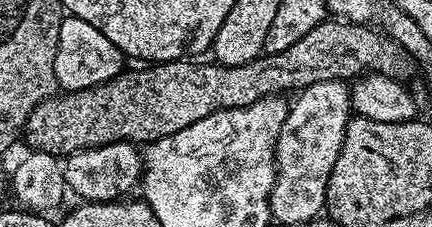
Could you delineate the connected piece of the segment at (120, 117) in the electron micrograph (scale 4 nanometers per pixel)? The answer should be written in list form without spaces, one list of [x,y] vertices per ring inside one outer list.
[[[339,18],[324,19],[318,26],[314,26],[314,30],[308,31],[299,42],[294,42],[294,46],[289,46],[286,50],[282,50],[282,54],[265,54],[242,66],[226,66],[225,64],[217,64],[215,62],[209,62],[209,64],[196,63],[200,62],[193,62],[191,59],[185,58],[182,60],[165,60],[157,63],[155,66],[140,66],[144,68],[138,69],[137,72],[125,70],[105,84],[99,84],[93,88],[78,90],[77,92],[64,92],[63,94],[50,97],[48,100],[43,100],[43,102],[32,111],[23,130],[23,135],[26,137],[26,140],[28,136],[28,148],[37,152],[48,152],[59,158],[65,158],[71,156],[73,152],[86,151],[88,148],[101,147],[103,144],[117,143],[120,140],[131,141],[137,146],[147,146],[155,142],[158,138],[166,138],[170,134],[178,134],[178,130],[186,130],[186,126],[194,126],[194,122],[198,122],[202,118],[214,114],[219,111],[220,108],[248,107],[252,103],[258,102],[258,100],[262,99],[264,96],[275,96],[277,94],[287,93],[287,88],[299,90],[310,87],[314,82],[326,82],[327,80],[343,80],[348,82],[351,81],[351,76],[358,78],[367,72],[380,72],[382,75],[391,76],[395,80],[404,82],[408,80],[407,76],[412,68],[414,70],[414,61],[412,57],[391,38],[382,35],[375,27],[366,24],[349,24],[347,20]]]

